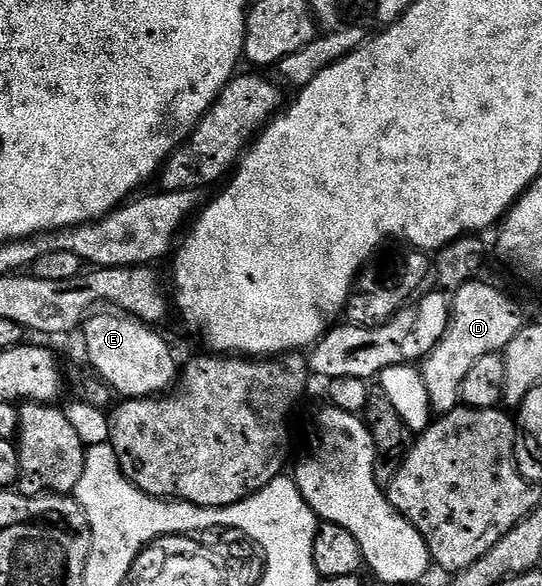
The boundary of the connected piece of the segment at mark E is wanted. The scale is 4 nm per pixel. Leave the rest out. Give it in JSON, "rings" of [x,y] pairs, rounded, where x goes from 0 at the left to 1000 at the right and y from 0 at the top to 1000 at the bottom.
{"rings":[[[192,527],[153,553],[153,565],[155,599],[162,604],[164,623],[216,676],[279,681],[315,667],[327,652],[328,619],[325,626],[325,606],[315,589],[288,567],[293,563],[249,544],[245,538]]]}

